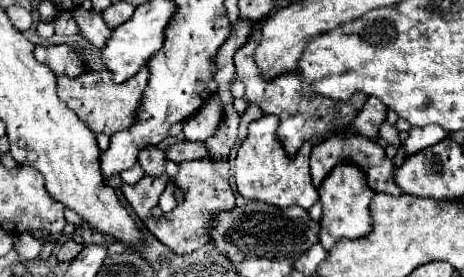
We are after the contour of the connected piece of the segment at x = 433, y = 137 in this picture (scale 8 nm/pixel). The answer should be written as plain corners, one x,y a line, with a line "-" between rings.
425,126
425,128
411,128
409,138
405,140
407,154
415,154
427,146
437,144
441,138
447,138
447,130
439,126

